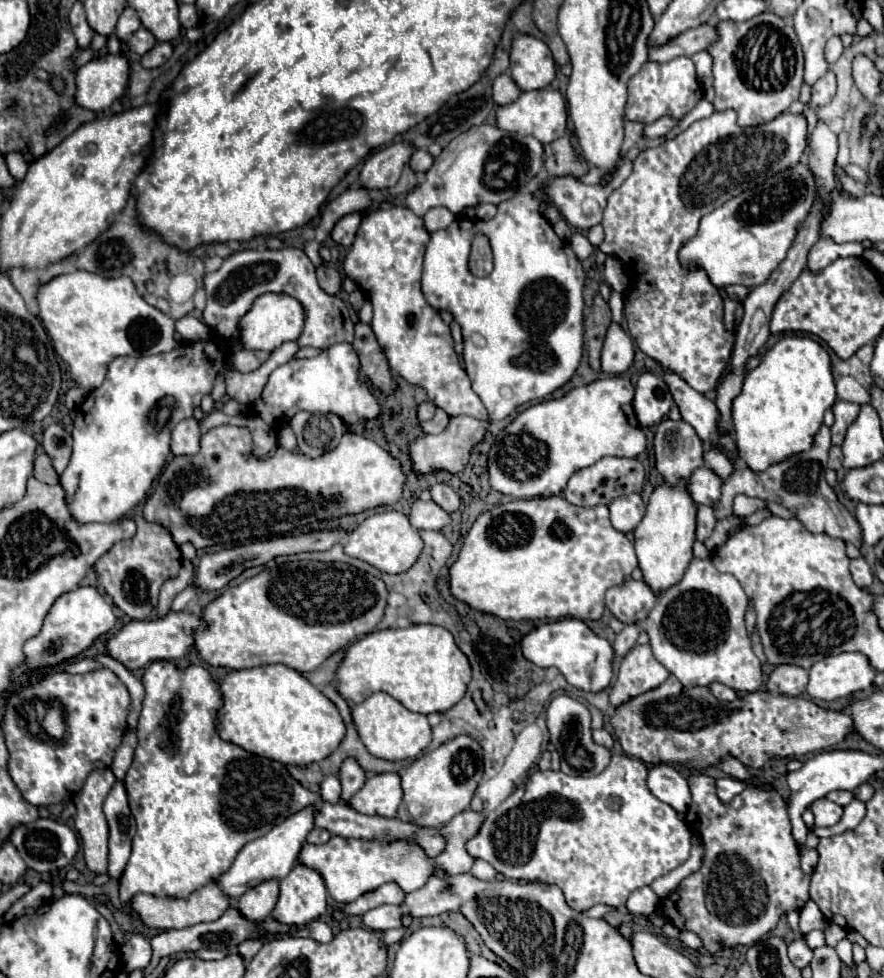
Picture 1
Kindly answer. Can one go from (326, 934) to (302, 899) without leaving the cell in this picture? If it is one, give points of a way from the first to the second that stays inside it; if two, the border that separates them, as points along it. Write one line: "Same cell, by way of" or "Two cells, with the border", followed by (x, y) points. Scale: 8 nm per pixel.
Two cells, with the border (294, 929), (296, 927), (301, 927), (302, 925), (308, 924), (313, 920), (319, 919)

